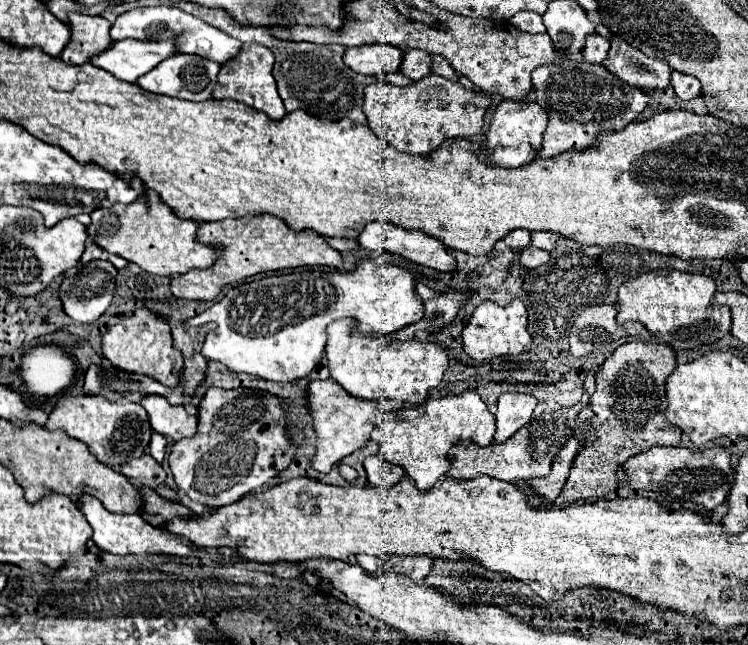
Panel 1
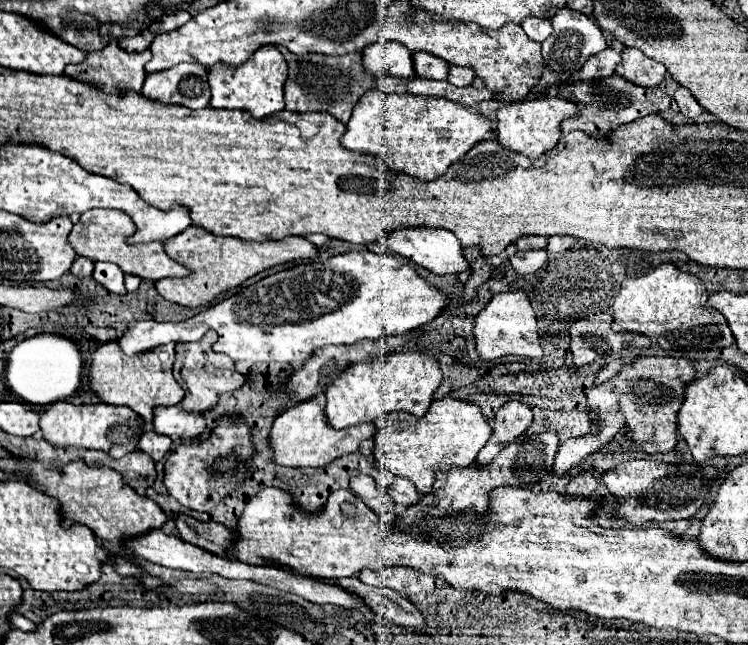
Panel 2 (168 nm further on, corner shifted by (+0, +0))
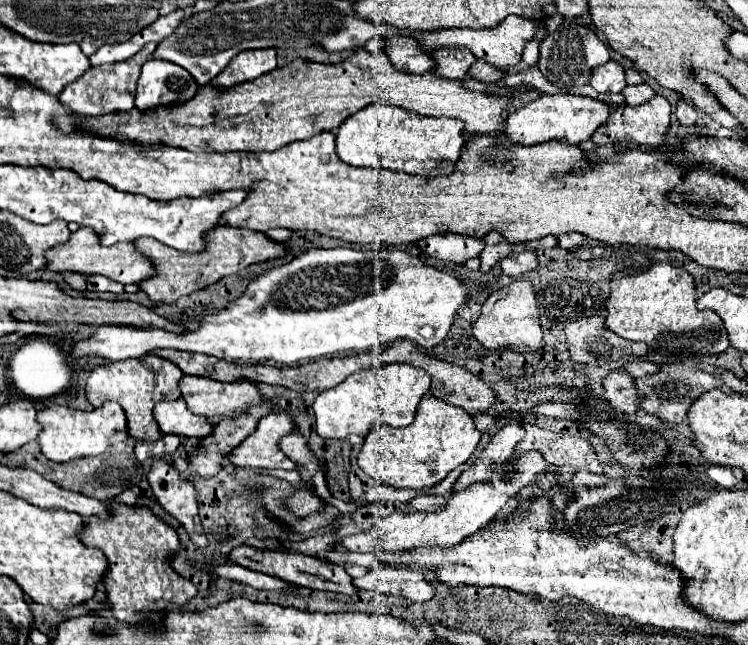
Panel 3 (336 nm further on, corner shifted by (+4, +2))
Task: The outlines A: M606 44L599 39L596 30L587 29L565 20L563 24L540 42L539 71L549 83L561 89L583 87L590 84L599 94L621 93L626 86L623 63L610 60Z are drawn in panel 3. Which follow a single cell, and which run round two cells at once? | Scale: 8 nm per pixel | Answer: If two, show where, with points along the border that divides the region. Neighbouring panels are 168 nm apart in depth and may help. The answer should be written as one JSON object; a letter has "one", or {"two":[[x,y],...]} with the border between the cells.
{"A":{"two":[[609,59],[590,74],[590,83]]}}

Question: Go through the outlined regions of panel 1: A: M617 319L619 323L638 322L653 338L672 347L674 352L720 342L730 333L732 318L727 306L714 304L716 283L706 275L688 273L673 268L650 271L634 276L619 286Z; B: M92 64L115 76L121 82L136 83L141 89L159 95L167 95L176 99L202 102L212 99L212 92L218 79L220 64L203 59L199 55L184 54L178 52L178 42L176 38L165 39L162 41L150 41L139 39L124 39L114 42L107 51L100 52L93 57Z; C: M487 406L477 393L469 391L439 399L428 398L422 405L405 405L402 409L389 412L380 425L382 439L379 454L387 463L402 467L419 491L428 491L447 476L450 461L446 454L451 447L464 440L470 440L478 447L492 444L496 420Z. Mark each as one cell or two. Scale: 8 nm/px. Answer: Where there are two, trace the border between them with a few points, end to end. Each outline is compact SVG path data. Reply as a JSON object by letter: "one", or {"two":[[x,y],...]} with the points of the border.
{"A":"one","B":{"two":[[177,51],[175,54],[164,58],[156,66],[143,74],[136,82]]},"C":"one"}

